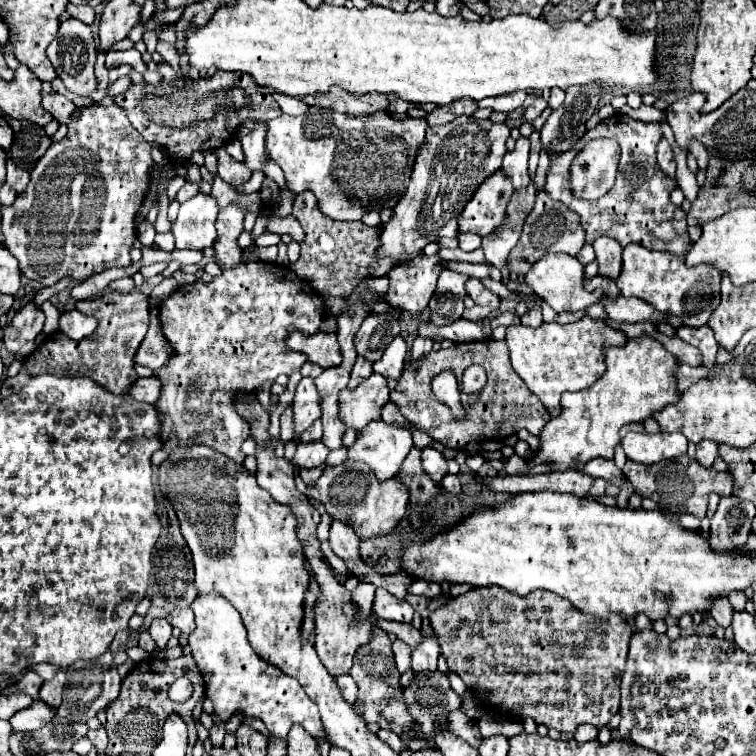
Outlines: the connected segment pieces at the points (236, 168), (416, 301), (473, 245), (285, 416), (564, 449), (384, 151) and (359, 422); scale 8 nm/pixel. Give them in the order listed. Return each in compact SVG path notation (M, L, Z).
M216 148L216 156L218 156L218 174L220 174L220 178L224 182L228 182L228 184L240 184L240 182L250 180L252 172L246 168L246 164L234 160L226 152L226 148Z
M420 254L416 260L392 268L386 276L392 280L384 300L406 312L422 312L436 290L438 274L442 272L438 256Z
M470 232L468 234L460 234L458 240L460 240L460 248L464 252L472 252L472 250L480 248L480 244L482 244L482 238L476 236L476 234L470 234Z
M292 404L284 408L282 416L280 416L280 440L286 444L294 438L294 412L292 412Z
M642 334L638 338L628 338L624 346L620 348L606 348L606 372L604 376L590 388L580 392L564 392L560 404L562 412L560 416L552 418L544 430L540 432L540 446L536 456L530 462L550 462L554 464L552 470L568 470L568 468L580 468L590 458L612 458L614 446L620 442L620 428L630 422L642 422L644 418L652 416L656 410L662 410L668 404L674 404L680 400L678 392L678 360L652 336Z
M310 108L302 116L282 114L268 120L266 150L284 170L290 192L314 192L322 214L334 220L360 220L368 210L396 206L408 186L414 156L424 140L426 126L424 118L396 120L386 110L352 116Z
M372 372L354 392L340 392L340 418L346 426L362 430L370 420L380 418L380 408L388 402L388 382L382 374Z

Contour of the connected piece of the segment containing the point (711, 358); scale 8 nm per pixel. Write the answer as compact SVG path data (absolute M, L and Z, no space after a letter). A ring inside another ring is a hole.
M680 326L676 332L678 332L678 336L680 336L684 342L696 346L696 348L702 352L702 356L704 356L704 366L712 368L712 366L716 364L716 352L718 352L720 346L716 344L716 338L714 338L714 334L712 334L712 330L710 330L708 326L700 326L700 328Z

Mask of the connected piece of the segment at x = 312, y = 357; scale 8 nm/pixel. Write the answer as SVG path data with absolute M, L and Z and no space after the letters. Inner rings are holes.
M292 332L292 336L288 336L286 340L286 346L294 352L306 354L308 362L318 364L322 368L332 368L342 362L336 334L318 332L314 336L304 336L302 332Z

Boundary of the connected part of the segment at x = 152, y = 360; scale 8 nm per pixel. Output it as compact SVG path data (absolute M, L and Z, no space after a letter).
M150 315L148 334L144 342L140 344L136 352L136 362L142 366L148 366L150 370L160 370L170 358L172 358L172 348L168 340L164 340L164 334L160 332L161 323L157 316Z

